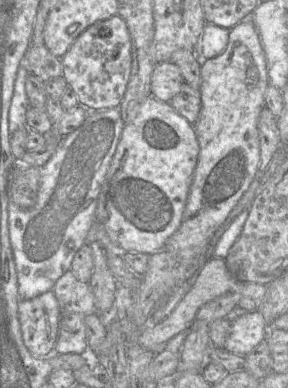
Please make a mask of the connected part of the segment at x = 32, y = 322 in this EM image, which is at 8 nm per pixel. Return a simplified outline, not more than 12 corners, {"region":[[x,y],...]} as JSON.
{"region":[[53,291],[18,303],[22,338],[39,358],[55,353]]}

